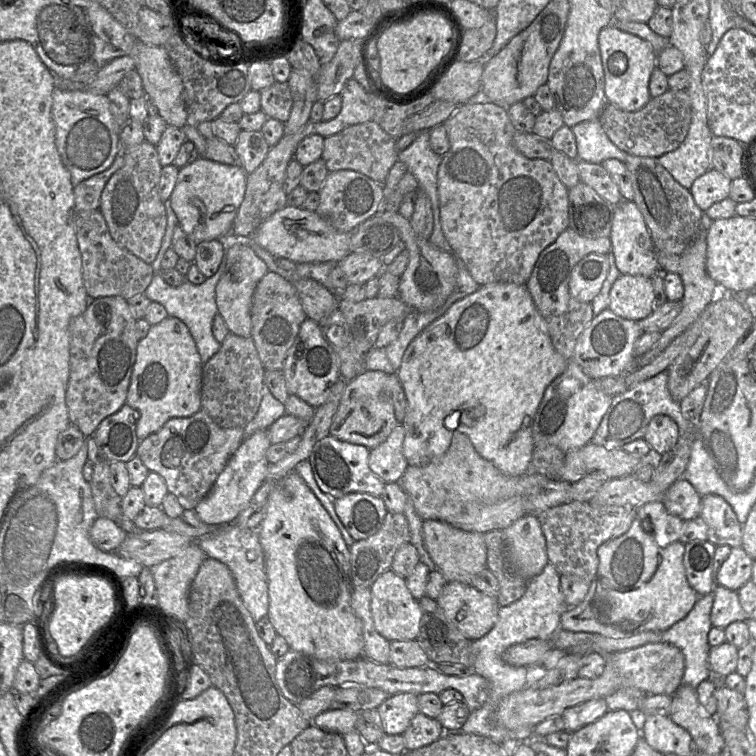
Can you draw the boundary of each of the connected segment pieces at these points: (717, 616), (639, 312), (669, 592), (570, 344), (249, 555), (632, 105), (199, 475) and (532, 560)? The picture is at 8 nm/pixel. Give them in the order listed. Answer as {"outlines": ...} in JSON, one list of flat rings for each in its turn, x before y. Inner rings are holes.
{"outlines":[[[716,585,712,593,714,595,710,614,712,626,724,629,734,621,747,621,746,613,739,601,738,591]],[[621,274,611,288,609,309,632,321,647,318,654,310,651,277]],[[637,517,623,535,599,546,599,565,585,598,560,617,560,628,598,633,611,638,644,631,665,631,683,619,700,597,689,585,683,555,685,544,675,541,660,547]],[[568,227,555,242,540,253,532,274,525,284,546,324,554,348,566,360,573,359,580,334,594,318,592,304,577,301,570,294,569,282,572,271,585,256,591,253,607,255,611,250,610,237,590,239,579,235,571,227]],[[234,522,218,525,222,533,212,539,198,539,199,547,209,558,225,564,231,571,244,606,251,614,253,621,258,622,267,616,269,608,268,582,265,572,264,553,260,544,258,530,241,528]],[[613,25,600,31,598,43,604,72,604,92,608,103,628,112,640,110,652,98,649,93,649,81,657,58,652,45]],[[200,409,192,416,170,418,160,430,139,442,136,455,149,471,158,473,165,480,168,492,176,496,184,510,193,510,209,493,217,477,243,441,243,435,243,427,222,428,205,410]],[[528,513,503,530,508,561,513,570,529,581,549,562,546,539,536,514]]]}

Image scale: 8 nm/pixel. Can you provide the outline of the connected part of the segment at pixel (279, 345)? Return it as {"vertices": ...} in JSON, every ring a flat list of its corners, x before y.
{"vertices":[[268,271,256,286,251,308,251,337,266,371,283,369,287,353,306,318,293,283]]}

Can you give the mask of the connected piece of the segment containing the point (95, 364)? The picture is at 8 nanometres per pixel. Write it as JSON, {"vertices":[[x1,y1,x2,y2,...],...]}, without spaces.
{"vertices":[[118,296,99,297,70,323,70,374,66,391,66,406,70,424,87,437,94,435,100,422,117,412,125,403,136,360,139,336,136,317,128,301]]}

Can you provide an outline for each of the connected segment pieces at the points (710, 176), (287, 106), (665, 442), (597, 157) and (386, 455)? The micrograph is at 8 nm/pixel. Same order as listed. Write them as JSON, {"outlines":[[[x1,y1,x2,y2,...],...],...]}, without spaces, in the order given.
{"outlines":[[[711,168,693,182,690,192,698,207,707,211,714,203,729,197,731,182,729,177]],[[275,81,270,87,260,91,261,110,269,118,285,123,290,116,293,98,287,82]],[[655,415,648,424,644,439,656,454,663,455,676,445,680,437,677,423,669,416]],[[598,119,581,122,572,127,572,130,579,161,601,164,607,159,615,158,626,164,629,154,609,139]],[[397,424,383,443,370,449,369,468,385,483,400,483,408,467,408,462,403,454,404,436,403,425]]]}

